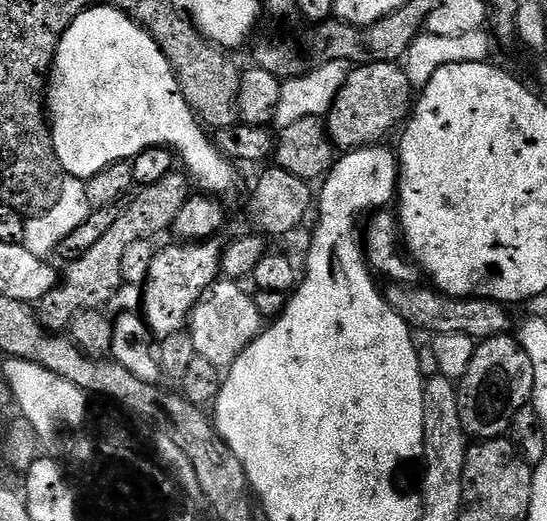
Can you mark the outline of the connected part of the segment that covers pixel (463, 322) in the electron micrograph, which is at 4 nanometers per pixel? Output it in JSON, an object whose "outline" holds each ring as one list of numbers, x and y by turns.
{"outline":[[395,282,386,287,383,293,389,301,389,307,414,331,426,330,429,336,443,332,463,332,463,336,471,336,474,340,510,333,509,318,505,315,506,307,489,298,450,298,436,289,417,290,421,288,403,282]]}

